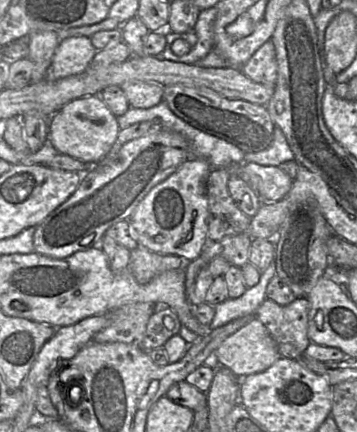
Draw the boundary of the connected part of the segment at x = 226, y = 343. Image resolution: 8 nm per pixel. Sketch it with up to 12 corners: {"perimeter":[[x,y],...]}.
{"perimeter":[[256,317],[215,350],[216,366],[238,378],[282,358]]}

